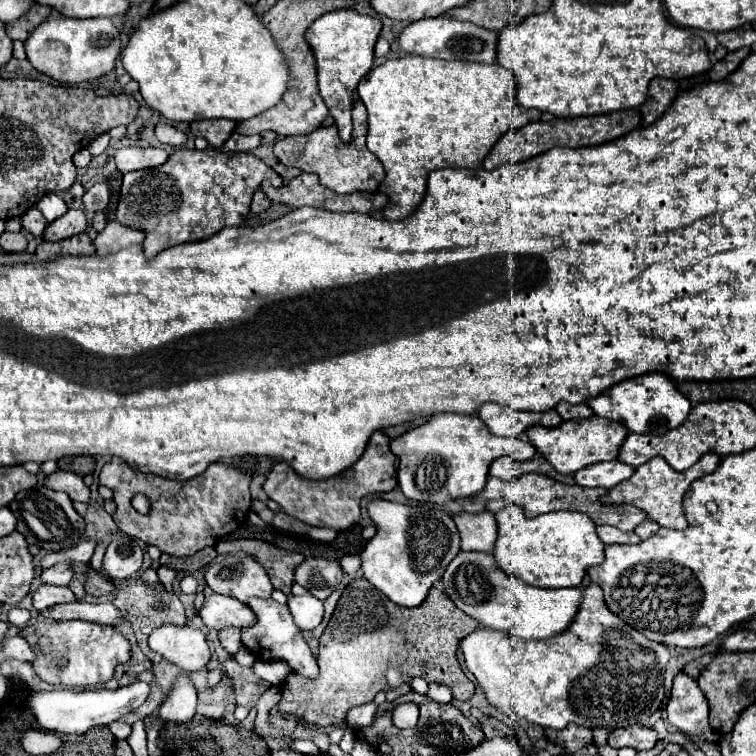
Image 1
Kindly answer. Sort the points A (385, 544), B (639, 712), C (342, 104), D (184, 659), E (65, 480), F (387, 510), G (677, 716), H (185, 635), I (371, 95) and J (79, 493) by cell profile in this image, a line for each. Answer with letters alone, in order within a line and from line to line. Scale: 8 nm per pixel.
A F
B
C
D H
E J
G
I

